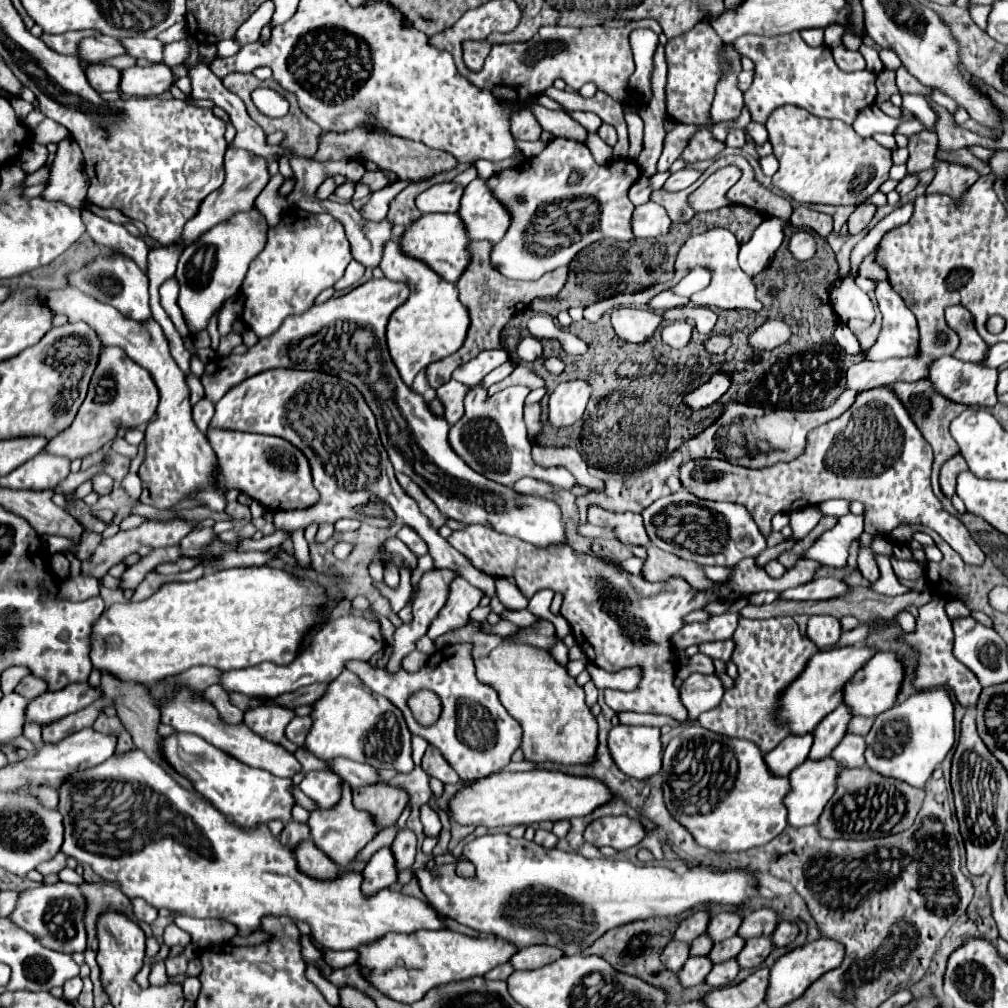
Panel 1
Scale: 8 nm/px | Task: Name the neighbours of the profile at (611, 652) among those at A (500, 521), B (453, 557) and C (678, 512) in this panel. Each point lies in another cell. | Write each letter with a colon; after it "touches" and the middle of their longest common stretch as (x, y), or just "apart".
A: touches (515, 536)
B: touches (469, 560)
C: touches (743, 558)

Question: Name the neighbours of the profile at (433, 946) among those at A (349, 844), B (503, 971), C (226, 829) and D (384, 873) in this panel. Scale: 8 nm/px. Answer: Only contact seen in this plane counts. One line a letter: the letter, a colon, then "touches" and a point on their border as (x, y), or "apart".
A: apart
B: touches (494, 967)
C: touches (403, 933)
D: apart

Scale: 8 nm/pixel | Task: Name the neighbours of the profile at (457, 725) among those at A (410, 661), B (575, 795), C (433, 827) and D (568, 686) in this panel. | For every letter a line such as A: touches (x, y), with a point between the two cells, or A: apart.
A: touches (414, 670)
B: touches (486, 774)
C: apart
D: touches (488, 684)

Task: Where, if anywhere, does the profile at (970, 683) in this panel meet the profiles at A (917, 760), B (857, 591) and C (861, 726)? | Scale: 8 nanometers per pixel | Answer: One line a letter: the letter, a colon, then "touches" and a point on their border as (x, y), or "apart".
A: touches (936, 687)
B: touches (926, 602)
C: apart

